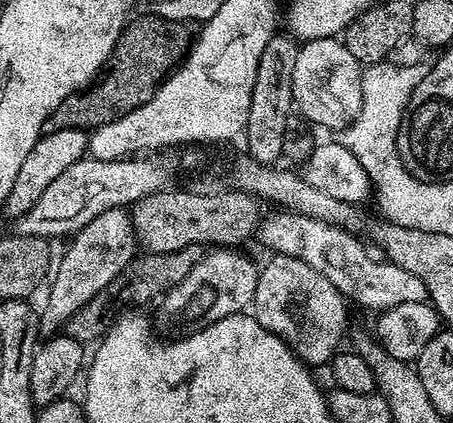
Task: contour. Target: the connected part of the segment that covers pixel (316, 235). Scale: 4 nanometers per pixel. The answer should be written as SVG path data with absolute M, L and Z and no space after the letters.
M279 209L276 212L276 215L268 214L260 223L257 239L268 247L268 252L297 257L297 261L313 265L313 269L329 277L329 281L333 281L336 289L352 304L360 303L378 312L401 304L426 302L427 287L419 275L409 273L390 260L375 260L355 236L358 234L308 215L296 215L294 211Z

